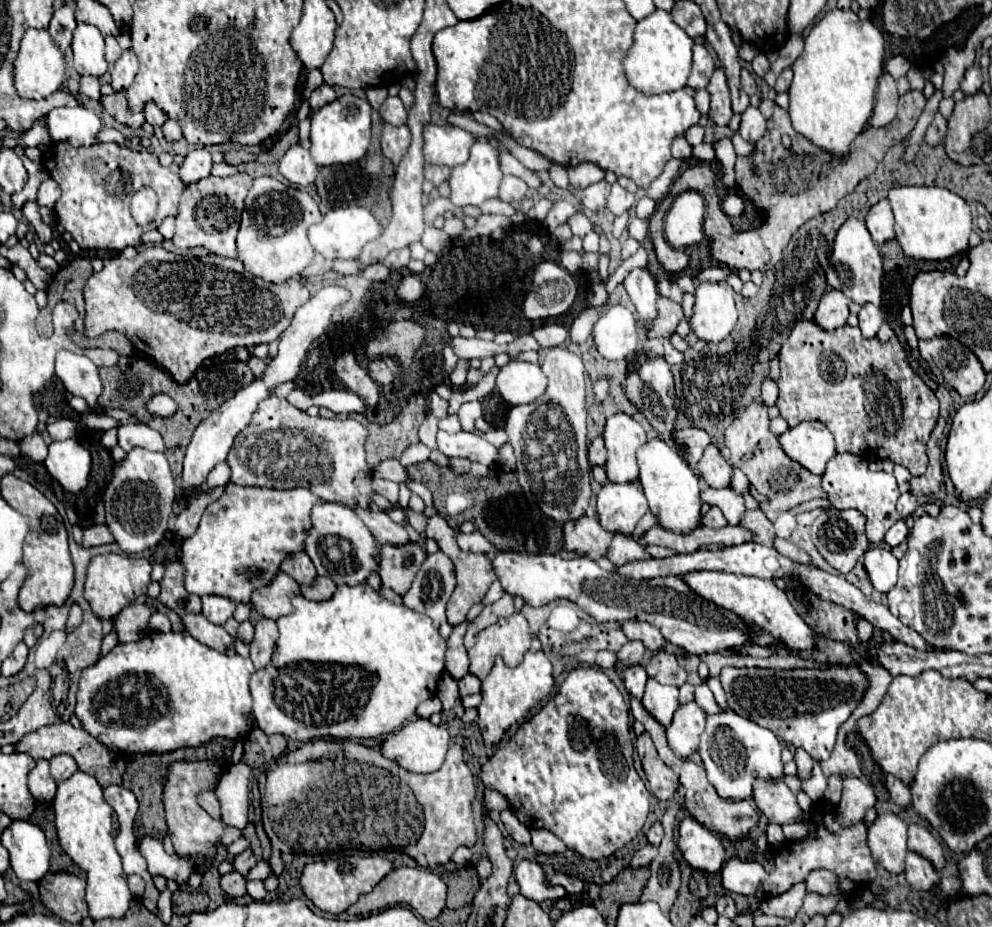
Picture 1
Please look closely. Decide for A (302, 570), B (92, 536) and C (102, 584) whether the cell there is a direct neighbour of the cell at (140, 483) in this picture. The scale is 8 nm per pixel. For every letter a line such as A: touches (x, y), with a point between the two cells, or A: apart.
A: apart
B: touches (110, 532)
C: touches (130, 555)

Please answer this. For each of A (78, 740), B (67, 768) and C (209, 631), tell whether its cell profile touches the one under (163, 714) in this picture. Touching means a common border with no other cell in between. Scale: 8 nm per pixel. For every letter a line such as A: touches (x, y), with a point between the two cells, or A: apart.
A: touches (101, 742)
B: apart
C: touches (207, 645)

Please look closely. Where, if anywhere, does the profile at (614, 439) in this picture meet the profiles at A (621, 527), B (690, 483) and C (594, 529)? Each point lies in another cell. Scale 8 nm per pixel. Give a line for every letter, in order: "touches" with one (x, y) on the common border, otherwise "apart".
A: touches (622, 482)
B: touches (636, 459)
C: apart

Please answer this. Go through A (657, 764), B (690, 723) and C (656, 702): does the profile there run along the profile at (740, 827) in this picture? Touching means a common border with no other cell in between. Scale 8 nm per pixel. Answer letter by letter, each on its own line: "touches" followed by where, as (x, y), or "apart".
A: touches (663, 760)
B: touches (671, 747)
C: touches (651, 714)

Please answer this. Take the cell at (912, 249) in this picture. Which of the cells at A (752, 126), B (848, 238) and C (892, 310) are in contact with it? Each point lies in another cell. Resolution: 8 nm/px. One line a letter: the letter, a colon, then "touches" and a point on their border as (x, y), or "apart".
A: apart
B: apart
C: touches (903, 251)

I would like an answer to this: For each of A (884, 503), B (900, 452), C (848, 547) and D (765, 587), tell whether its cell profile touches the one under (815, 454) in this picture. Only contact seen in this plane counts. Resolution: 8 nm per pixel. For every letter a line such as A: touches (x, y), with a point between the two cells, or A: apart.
A: touches (827, 463)
B: touches (825, 426)
C: apart
D: apart

